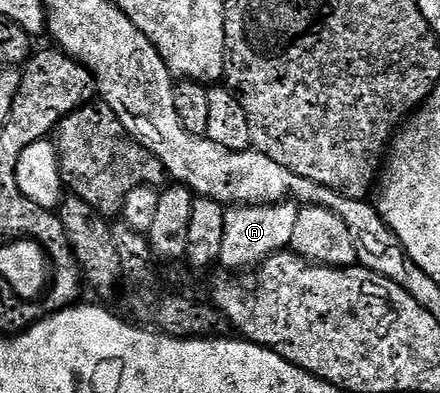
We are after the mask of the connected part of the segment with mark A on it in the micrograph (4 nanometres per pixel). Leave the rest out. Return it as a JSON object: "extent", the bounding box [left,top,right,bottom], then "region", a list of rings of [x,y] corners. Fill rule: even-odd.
{"extent":[219,200,298,270],"region":[[[292,200],[270,206],[233,206],[225,209],[224,216],[226,229],[219,265],[228,270],[244,270],[247,266],[259,267],[264,259],[291,247],[290,232],[294,232],[294,220],[298,220],[298,206]]]}

